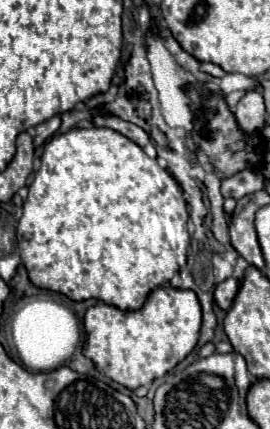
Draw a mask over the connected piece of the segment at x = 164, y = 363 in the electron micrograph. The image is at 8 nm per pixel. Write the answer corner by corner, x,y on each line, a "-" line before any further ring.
157,287
139,311
121,311
105,303
89,307
83,325
87,331
83,355
101,367
109,379
135,391
163,377
195,349
201,327
201,305
193,291

